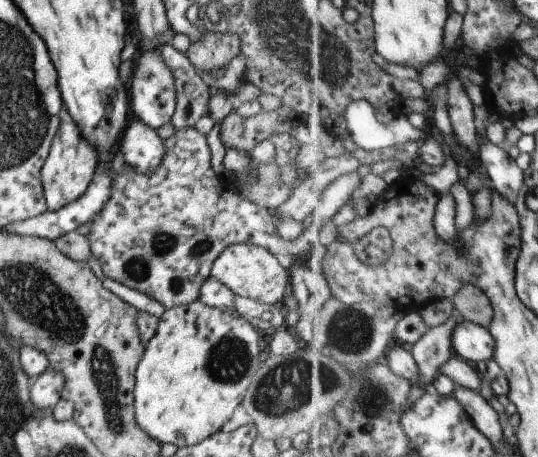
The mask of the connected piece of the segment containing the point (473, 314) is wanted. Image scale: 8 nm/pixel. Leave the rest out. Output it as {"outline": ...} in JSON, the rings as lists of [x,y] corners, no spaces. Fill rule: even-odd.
{"outline":[[[466,284],[454,299],[455,309],[466,320],[490,328],[495,318],[491,297],[476,284]]]}

